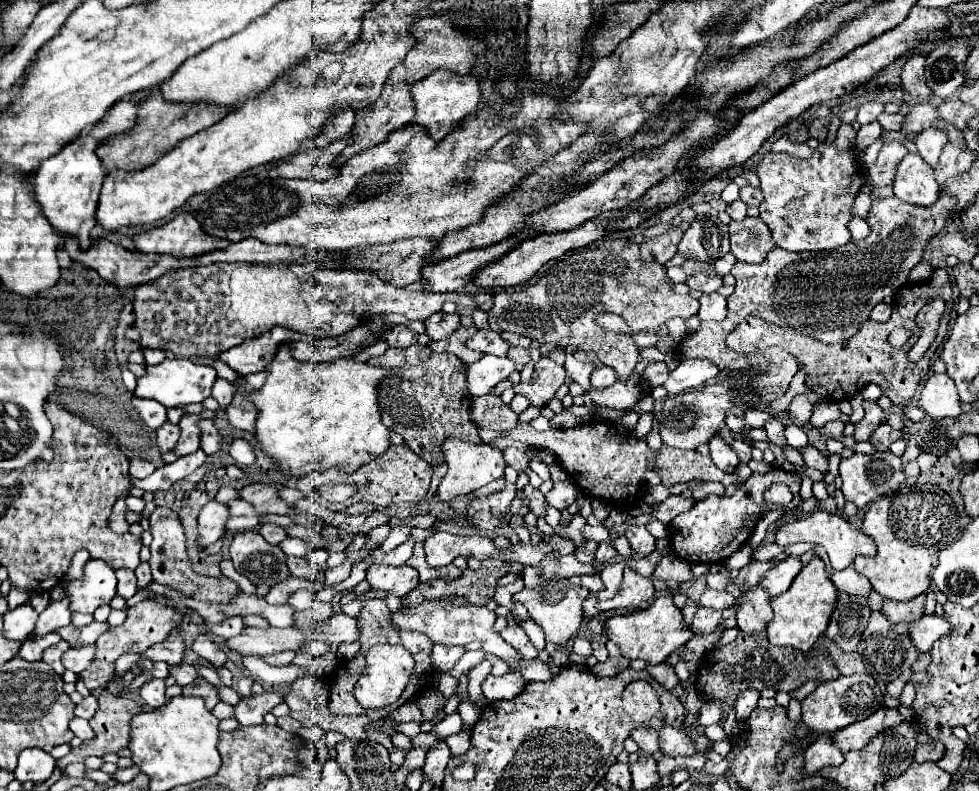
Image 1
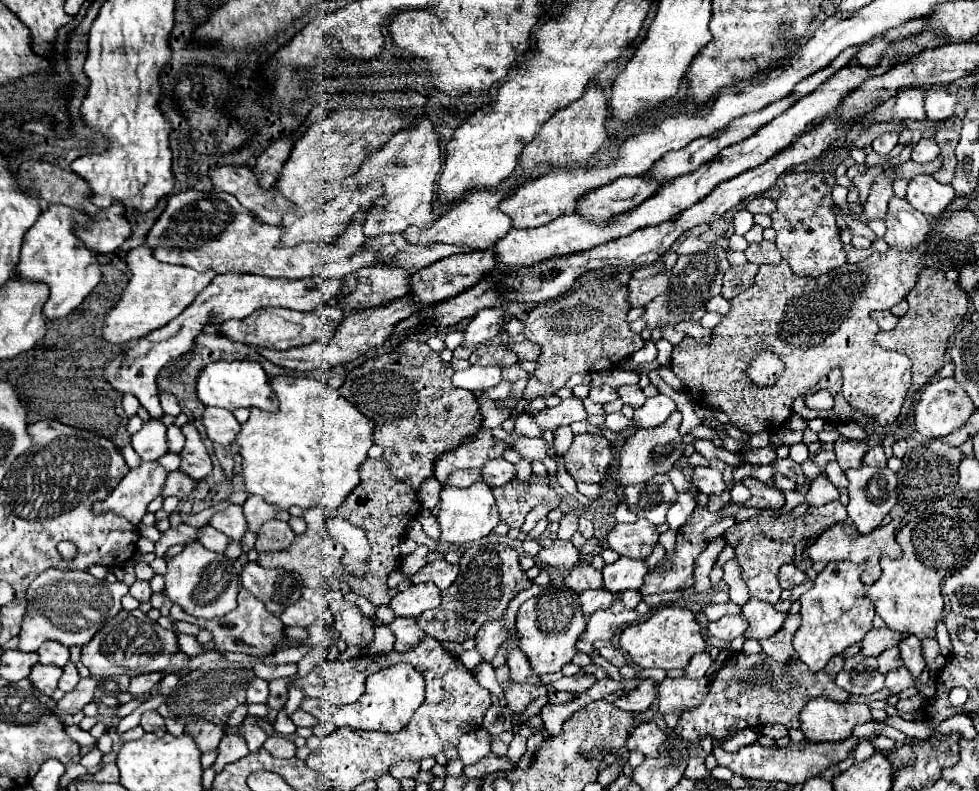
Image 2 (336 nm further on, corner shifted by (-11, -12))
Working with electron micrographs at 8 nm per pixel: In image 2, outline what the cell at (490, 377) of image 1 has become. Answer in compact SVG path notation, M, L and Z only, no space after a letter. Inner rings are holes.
M470 365L464 371L452 375L452 385L468 389L472 393L486 393L502 381L502 367L496 365Z

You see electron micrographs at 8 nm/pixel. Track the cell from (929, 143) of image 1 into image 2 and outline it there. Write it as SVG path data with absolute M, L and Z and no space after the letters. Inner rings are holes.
M922 137L922 139L914 145L914 149L912 149L912 159L914 159L916 163L934 161L938 155L940 155L940 147L938 147L938 143L936 143L934 139L930 139L930 137Z

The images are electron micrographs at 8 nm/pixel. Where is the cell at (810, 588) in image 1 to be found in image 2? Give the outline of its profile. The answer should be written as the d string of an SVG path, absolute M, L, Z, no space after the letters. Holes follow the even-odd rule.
M830 561L824 567L824 571L816 577L814 587L800 597L800 603L802 603L802 609L800 609L802 625L796 631L796 635L792 639L792 645L794 645L794 651L796 651L798 659L802 663L806 663L810 667L810 671L822 671L826 667L826 663L834 655L842 655L844 649L848 649L856 641L862 641L864 635L872 629L872 619L874 619L876 613L874 613L872 603L866 597L866 589L864 589L864 585L860 581L860 571L862 571L862 567L854 565L850 561Z

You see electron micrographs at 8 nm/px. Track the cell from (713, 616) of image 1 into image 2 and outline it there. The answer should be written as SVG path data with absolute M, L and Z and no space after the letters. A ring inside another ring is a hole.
M708 651L698 653L698 655L692 657L690 665L684 669L684 671L686 671L686 677L690 677L690 679L700 679L700 677L706 675L706 671L708 671L710 665L712 665L712 657L710 657L710 653L708 653Z

